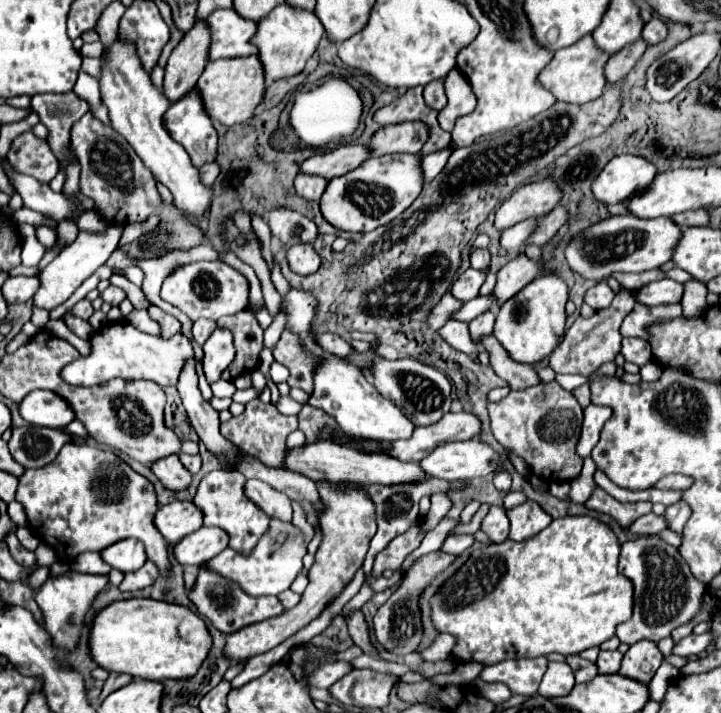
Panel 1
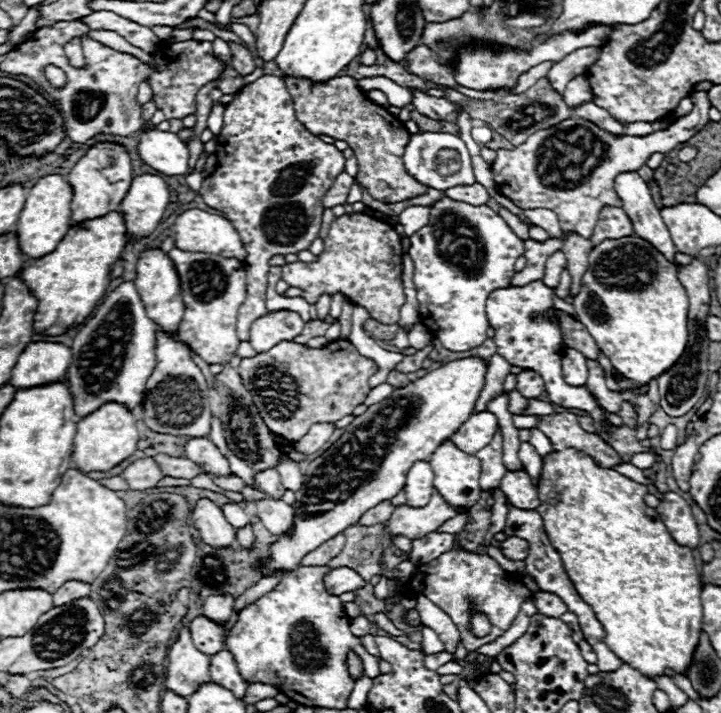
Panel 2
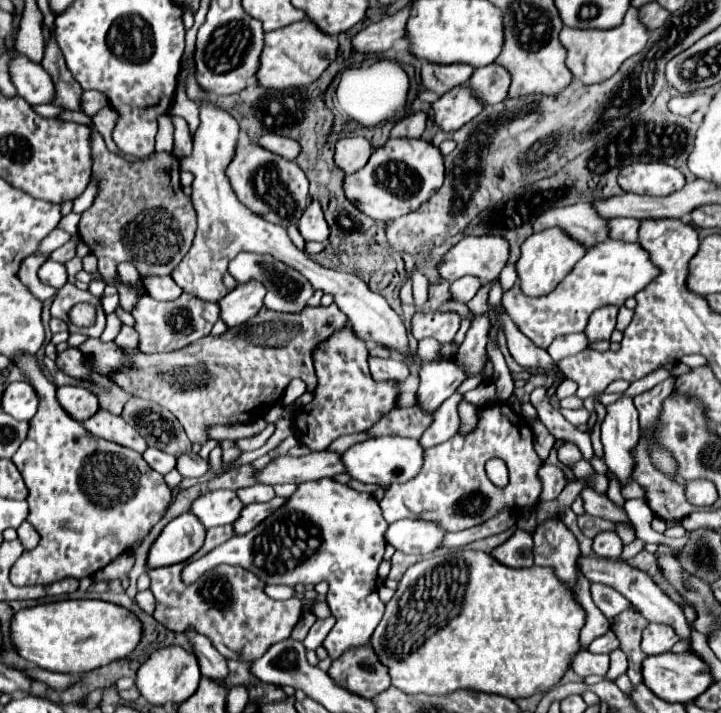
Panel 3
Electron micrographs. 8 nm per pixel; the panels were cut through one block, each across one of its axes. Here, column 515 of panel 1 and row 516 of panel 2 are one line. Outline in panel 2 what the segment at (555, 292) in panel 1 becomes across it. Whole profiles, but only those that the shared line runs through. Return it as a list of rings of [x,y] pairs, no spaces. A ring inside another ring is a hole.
[[[478,356],[460,358],[428,372],[424,378],[410,382],[404,388],[394,390],[386,400],[368,406],[368,410],[362,416],[356,416],[352,424],[346,426],[346,432],[320,458],[316,458],[308,466],[304,488],[300,490],[300,494],[296,494],[294,532],[280,536],[278,542],[272,544],[272,562],[268,564],[264,574],[270,574],[274,570],[292,572],[300,564],[302,556],[316,550],[324,540],[330,540],[332,536],[354,526],[356,520],[360,520],[360,516],[368,508],[396,496],[404,488],[406,474],[412,468],[412,464],[430,458],[436,446],[442,444],[446,438],[450,438],[452,432],[456,432],[456,428],[460,428],[460,424],[464,424],[464,420],[472,416],[474,402],[484,384],[486,384],[486,360]]]

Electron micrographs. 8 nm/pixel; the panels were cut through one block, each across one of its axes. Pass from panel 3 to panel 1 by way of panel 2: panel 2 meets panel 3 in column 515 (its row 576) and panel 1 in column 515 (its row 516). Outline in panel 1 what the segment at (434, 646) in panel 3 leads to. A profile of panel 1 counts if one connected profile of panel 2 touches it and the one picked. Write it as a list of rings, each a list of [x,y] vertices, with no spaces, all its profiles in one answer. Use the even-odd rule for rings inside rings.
[[[564,516],[564,518],[556,518],[540,534],[536,534],[536,536],[524,540],[524,542],[506,540],[506,542],[500,542],[500,544],[490,544],[490,546],[472,550],[468,560],[432,596],[432,600],[430,600],[432,624],[434,624],[434,628],[438,632],[446,632],[446,634],[452,634],[456,638],[456,644],[452,648],[452,658],[458,664],[478,662],[478,664],[490,666],[490,664],[498,664],[498,662],[508,660],[508,658],[512,658],[512,660],[538,658],[538,656],[548,656],[552,652],[558,652],[558,654],[564,654],[564,656],[580,654],[586,648],[600,646],[602,642],[610,640],[614,636],[616,626],[632,616],[632,582],[618,572],[618,556],[620,556],[620,544],[618,544],[614,532],[610,530],[610,526],[606,526],[604,522],[600,522],[600,520],[592,518],[592,516]]]

